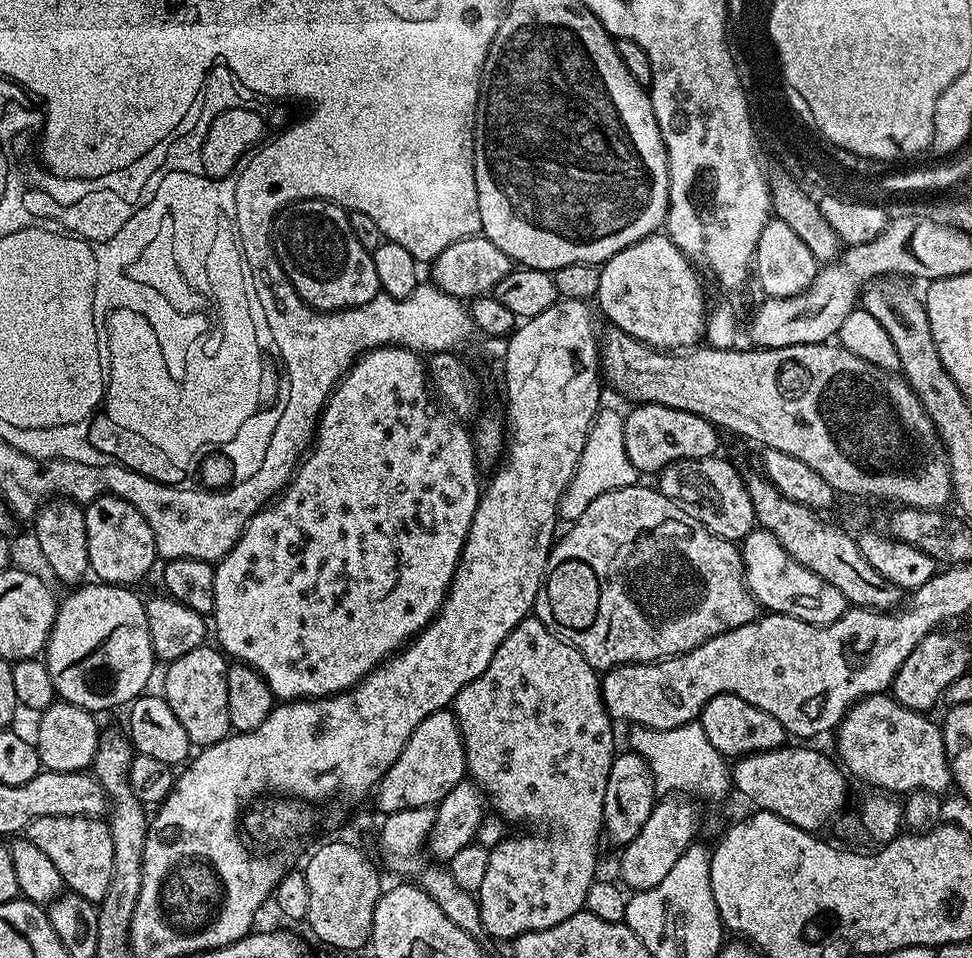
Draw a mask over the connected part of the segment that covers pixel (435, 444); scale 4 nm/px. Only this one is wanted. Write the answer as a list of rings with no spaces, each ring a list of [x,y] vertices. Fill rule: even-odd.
[[[388,344],[385,348],[375,348],[357,358],[352,369],[340,379],[324,403],[324,411],[320,413],[316,425],[314,443],[307,455],[299,461],[284,491],[254,513],[240,533],[238,542],[215,565],[214,610],[210,613],[214,636],[216,632],[215,643],[225,657],[254,669],[264,679],[266,686],[270,686],[277,701],[335,696],[338,692],[355,688],[389,656],[401,651],[412,637],[436,617],[436,611],[444,605],[448,588],[460,565],[464,543],[470,534],[470,522],[474,522],[474,514],[480,505],[482,480],[480,484],[473,433],[469,429],[467,432],[464,429],[467,427],[455,415],[447,411],[439,412],[432,405],[432,400],[434,401],[434,396],[430,391],[428,370],[419,351],[395,348]]]

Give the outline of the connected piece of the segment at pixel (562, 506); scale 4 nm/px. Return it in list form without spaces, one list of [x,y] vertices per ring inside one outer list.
[[[608,406],[601,407],[596,413],[586,434],[586,446],[582,446],[582,456],[578,458],[578,466],[558,502],[558,516],[561,521],[580,520],[584,511],[590,507],[590,502],[594,502],[594,498],[602,498],[602,494],[610,490],[622,490],[626,486],[637,483],[636,467],[626,455],[624,417],[623,411],[615,412]]]

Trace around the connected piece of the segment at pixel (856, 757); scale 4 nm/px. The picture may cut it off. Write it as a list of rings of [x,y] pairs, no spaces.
[[[875,692],[872,696],[863,696],[849,708],[834,730],[835,755],[853,777],[856,775],[872,787],[869,789],[884,794],[907,794],[921,788],[944,794],[948,787],[953,787],[954,781],[948,769],[941,725],[937,721],[935,724],[932,718],[902,706],[891,694]]]

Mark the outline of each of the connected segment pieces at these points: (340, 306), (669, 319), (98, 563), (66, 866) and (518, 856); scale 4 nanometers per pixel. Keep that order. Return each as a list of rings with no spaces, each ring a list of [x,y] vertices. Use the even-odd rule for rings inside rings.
[[[298,200],[289,204],[274,220],[271,235],[276,253],[276,263],[284,271],[289,282],[296,287],[301,298],[320,312],[342,311],[344,308],[360,307],[381,293],[378,270],[374,270],[371,251],[356,237],[349,213],[330,200]]]
[[[653,234],[626,246],[626,250],[618,250],[609,260],[599,265],[600,277],[598,290],[594,300],[599,311],[611,327],[621,328],[627,336],[641,340],[652,348],[661,350],[687,350],[701,343],[705,335],[706,307],[704,308],[704,292],[696,278],[697,271],[688,257],[674,246],[674,242],[666,234]]]
[[[111,494],[95,496],[93,500],[87,501],[84,517],[88,567],[97,581],[105,584],[136,586],[136,583],[156,563],[158,564],[154,534],[146,518],[142,518],[140,511],[130,501]]]
[[[51,816],[50,818],[38,818],[30,822],[26,829],[26,839],[34,842],[54,866],[58,866],[58,874],[65,882],[65,885],[73,893],[76,893],[83,900],[98,902],[106,894],[110,886],[110,874],[114,870],[114,842],[110,838],[110,830],[103,819],[94,816]]]
[[[529,618],[521,622],[508,637],[494,650],[494,658],[490,658],[490,666],[482,670],[474,682],[462,686],[462,690],[456,695],[454,711],[456,721],[460,727],[460,737],[464,740],[464,753],[466,754],[465,769],[471,783],[475,784],[484,793],[487,803],[494,807],[495,815],[513,824],[529,824],[536,831],[536,836],[513,836],[508,834],[500,844],[495,845],[488,853],[486,862],[486,878],[482,878],[482,886],[478,893],[480,902],[480,917],[485,933],[496,940],[511,942],[517,936],[533,932],[534,930],[546,930],[550,926],[558,926],[558,922],[566,922],[566,918],[573,916],[575,912],[583,909],[586,902],[586,890],[590,890],[591,884],[597,879],[596,873],[596,843],[602,840],[604,826],[604,799],[606,798],[606,782],[610,778],[610,766],[613,756],[617,755],[616,736],[612,733],[614,721],[609,716],[604,699],[600,693],[601,677],[597,669],[586,662],[586,658],[572,644],[555,636],[542,621]]]

